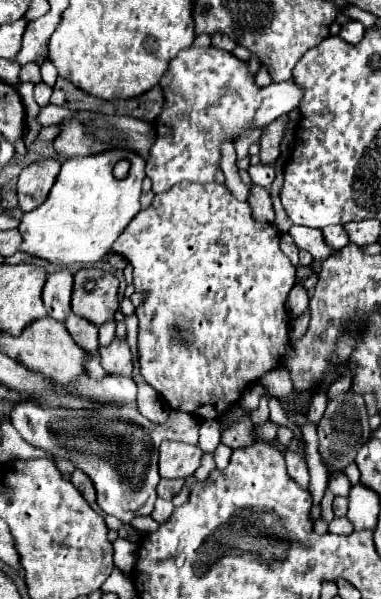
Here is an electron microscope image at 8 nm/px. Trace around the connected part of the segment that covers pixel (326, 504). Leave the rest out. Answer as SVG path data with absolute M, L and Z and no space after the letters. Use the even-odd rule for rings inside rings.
M325 490L325 496L321 500L321 518L325 518L327 522L333 520L333 510L331 510L331 502L333 502L335 494L331 490Z

